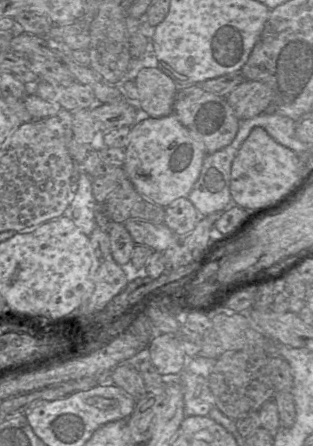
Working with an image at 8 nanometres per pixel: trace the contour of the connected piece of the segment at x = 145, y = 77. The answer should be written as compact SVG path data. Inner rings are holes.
M142 68L134 79L138 91L137 109L141 115L160 118L170 115L180 89L157 68Z

